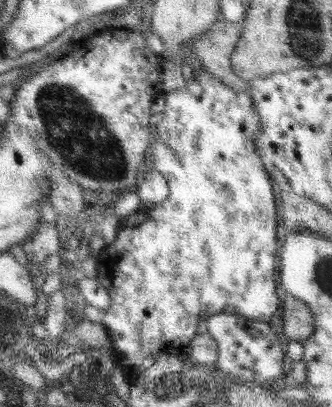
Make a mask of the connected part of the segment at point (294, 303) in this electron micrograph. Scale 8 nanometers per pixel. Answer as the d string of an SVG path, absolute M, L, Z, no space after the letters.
M286 294L283 312L283 331L286 340L306 342L315 331L314 315L304 301Z

